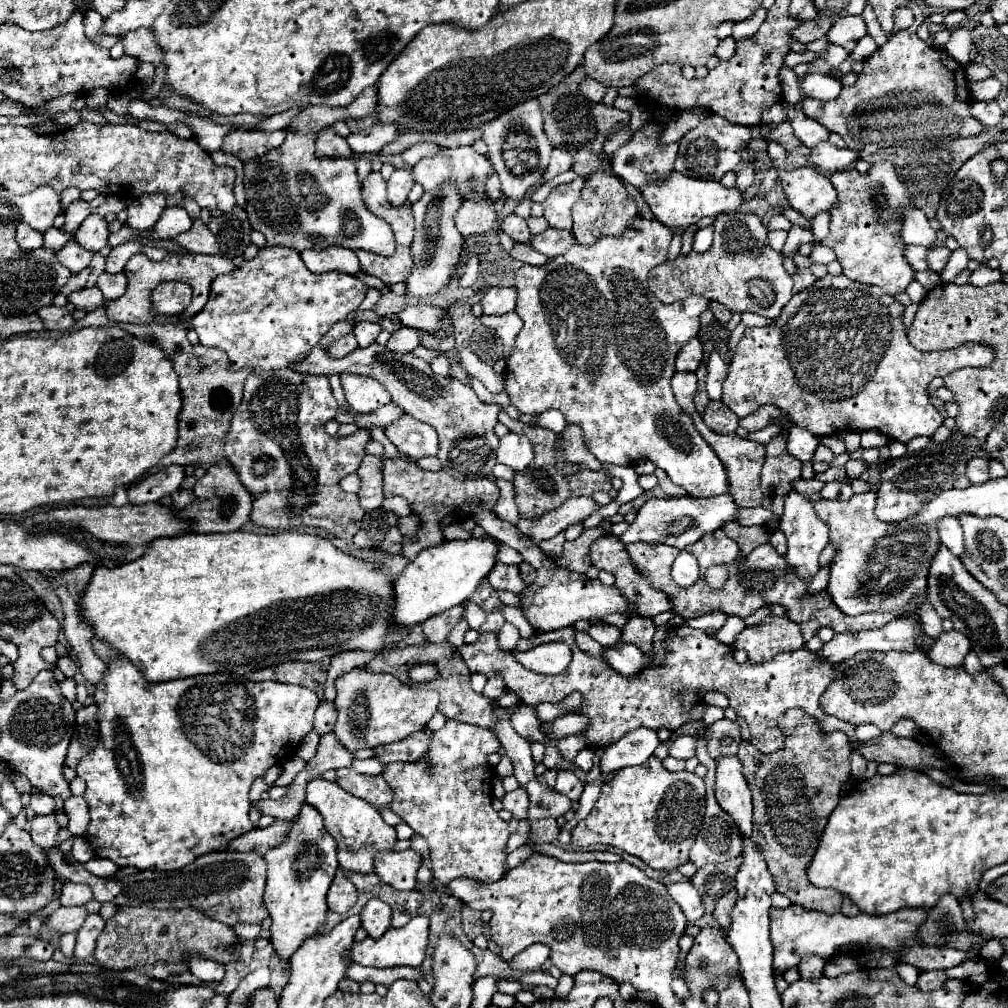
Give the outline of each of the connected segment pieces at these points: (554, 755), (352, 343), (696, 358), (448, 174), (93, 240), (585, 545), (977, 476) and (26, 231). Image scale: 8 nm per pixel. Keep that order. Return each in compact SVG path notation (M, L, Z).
M547 745L547 753L545 753L545 759L543 759L543 765L547 769L557 769L559 763L561 763L561 753L555 747Z
M349 333L349 335L333 341L333 343L327 347L327 353L329 353L331 357L345 357L347 353L351 353L351 351L355 351L355 349L357 349L357 339L355 339L353 333Z
M697 337L689 341L677 355L677 371L695 371L703 359L703 347Z
M441 147L433 157L421 159L413 169L413 177L417 183L423 185L423 189L435 189L437 185L445 185L449 181L457 183L461 187L461 193L465 193L465 199L485 193L483 181L491 173L491 163L485 155L475 153L471 147Z
M89 215L81 227L75 233L77 243L81 243L85 249L97 253L101 247L107 245L107 237L109 237L109 229L107 229L107 221L103 215Z
M601 523L599 527L595 529L589 529L589 531L583 531L579 539L575 541L567 541L563 545L563 555L557 557L557 565L569 569L569 571L575 571L575 573L587 573L587 569L591 567L591 557L589 557L589 545L601 537L603 533L609 533L609 527L611 523Z
M973 457L973 461L969 461L967 471L965 471L967 479L975 485L979 485L981 481L989 479L989 457Z
M19 225L17 227L17 243L23 247L23 249L37 249L37 247L43 247L43 235L37 233L35 229L31 229L29 225Z

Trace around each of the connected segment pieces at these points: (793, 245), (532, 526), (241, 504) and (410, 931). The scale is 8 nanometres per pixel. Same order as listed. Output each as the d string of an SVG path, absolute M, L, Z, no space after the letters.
M793 225L789 229L789 237L787 237L787 243L783 247L783 255L793 255L793 253L797 253L797 247L801 243L811 243L811 241L813 241L813 231L809 227Z
M571 497L561 507L535 517L535 519L519 519L517 529L521 533L529 533L537 543L543 539L555 537L559 531L565 531L573 523L583 523L589 515L597 513L599 505L591 497Z
M231 463L211 465L201 479L197 479L193 493L197 495L191 505L181 509L177 515L191 521L191 531L197 533L221 533L221 531L239 531L251 515L251 495L237 477L237 471Z
M413 917L405 927L401 929L389 929L379 939L363 939L355 941L349 949L349 961L369 967L419 967L425 959L425 947L427 947L427 935L429 935L429 919L427 917Z

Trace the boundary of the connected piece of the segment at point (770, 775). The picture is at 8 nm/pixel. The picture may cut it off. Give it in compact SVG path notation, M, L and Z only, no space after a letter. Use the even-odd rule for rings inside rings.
M789 709L787 713L781 715L781 721L777 721L777 723L779 723L779 729L785 733L785 747L783 749L779 749L771 755L763 755L757 749L753 749L753 745L749 741L743 741L739 745L739 753L737 753L739 761L743 763L743 773L745 773L745 779L749 783L749 789L753 793L751 841L765 855L765 863L767 863L769 873L773 875L777 893L787 895L791 899L791 903L803 905L805 909L821 909L825 913L837 913L841 907L841 893L837 893L835 889L815 887L807 879L807 869L809 869L809 863L811 863L815 849L819 845L821 833L827 825L827 819L839 803L841 783L849 779L851 747L849 747L849 741L847 741L843 731L839 731L839 729L831 731L831 733L823 731L819 727L817 719L813 719L809 713L805 713L801 709Z

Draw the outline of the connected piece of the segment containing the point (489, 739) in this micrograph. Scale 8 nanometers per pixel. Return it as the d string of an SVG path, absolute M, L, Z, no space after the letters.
M447 719L445 727L435 731L431 737L431 745L421 761L415 763L387 763L383 769L383 779L393 791L391 809L399 815L417 835L421 835L431 849L431 871L439 883L449 883L457 877L471 877L481 881L499 881L505 877L507 867L507 841L509 841L509 823L499 817L493 809L493 769L487 761L491 753L499 749L497 737L493 737L491 729L483 729L477 725L461 723Z

